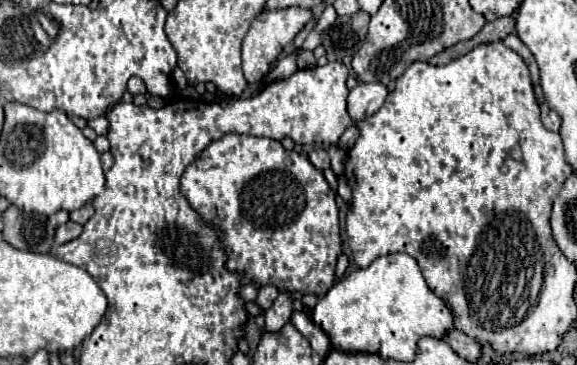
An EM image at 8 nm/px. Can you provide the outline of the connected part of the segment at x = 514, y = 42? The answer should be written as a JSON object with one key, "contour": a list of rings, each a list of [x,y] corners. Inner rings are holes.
{"contour":[[[509,34],[509,36],[503,40],[503,44],[509,46],[511,50],[515,50],[515,52],[523,58],[523,62],[527,64],[527,68],[529,68],[529,72],[531,72],[531,80],[533,80],[533,84],[539,84],[539,68],[537,68],[537,62],[535,62],[531,50],[529,50],[529,48],[527,48],[515,34]]]}

